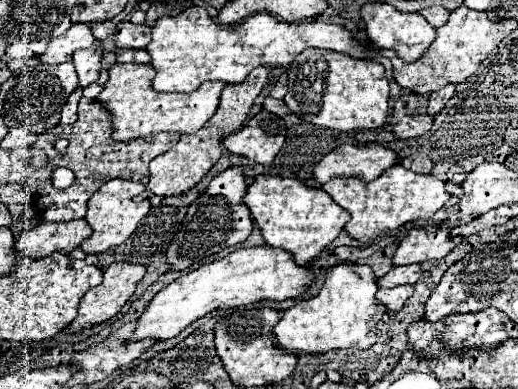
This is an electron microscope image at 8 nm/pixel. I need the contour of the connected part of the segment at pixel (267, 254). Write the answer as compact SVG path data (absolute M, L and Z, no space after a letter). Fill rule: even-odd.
M268 245L238 249L218 261L212 261L196 271L178 277L162 291L158 291L154 299L146 305L144 313L138 317L136 329L128 341L142 341L142 339L166 341L176 337L190 323L194 323L196 319L204 317L210 311L250 305L264 299L272 301L292 299L302 295L306 285L310 285L312 281L314 281L312 273L306 267L296 265L292 255L282 249L274 249Z

